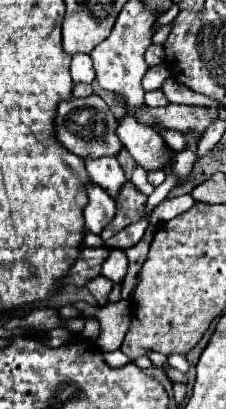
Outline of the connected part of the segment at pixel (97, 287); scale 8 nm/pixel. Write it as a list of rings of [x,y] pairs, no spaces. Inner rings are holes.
[[[99,276],[99,278],[91,280],[91,284],[87,284],[87,288],[89,288],[89,290],[91,290],[91,294],[97,298],[97,306],[105,306],[105,304],[109,302],[109,300],[107,300],[107,296],[109,296],[109,292],[111,292],[113,284],[111,284],[107,278]]]

